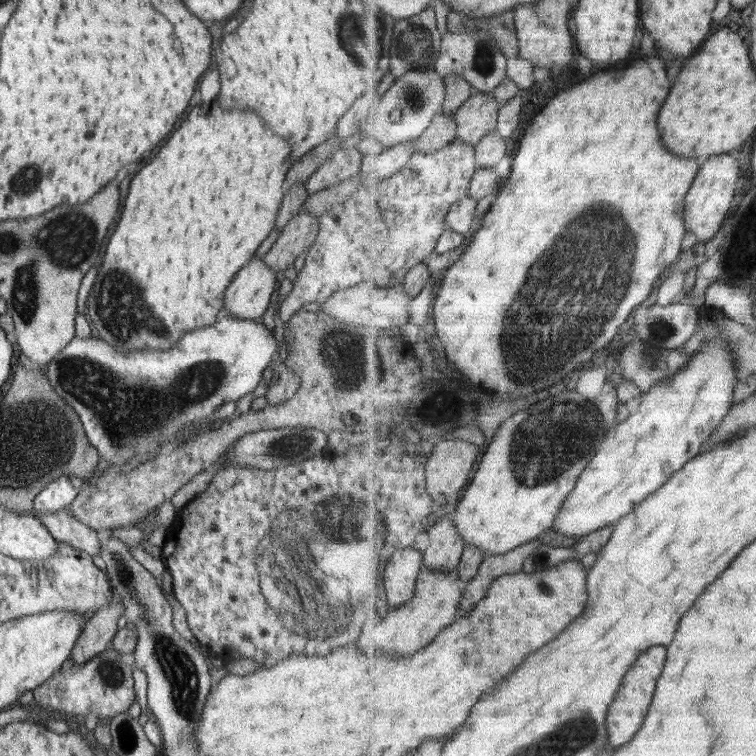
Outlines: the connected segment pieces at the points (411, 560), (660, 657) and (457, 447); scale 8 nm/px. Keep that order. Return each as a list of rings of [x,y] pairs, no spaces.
[[[416,547],[399,550],[385,569],[386,597],[393,608],[416,598],[418,578],[426,565],[425,551]]]
[[[656,645],[644,651],[639,662],[627,672],[627,678],[624,679],[623,687],[619,690],[615,702],[611,704],[608,717],[610,739],[614,747],[632,742],[638,736],[638,732],[643,730],[648,715],[651,713],[652,705],[655,703],[659,682],[667,667],[668,659],[669,647]]]
[[[447,438],[435,443],[435,450],[431,457],[426,460],[427,475],[429,480],[429,491],[435,498],[438,505],[450,504],[450,500],[462,492],[470,484],[470,478],[473,478],[472,472],[476,468],[476,462],[483,455],[483,449],[480,445],[472,444],[456,438]]]

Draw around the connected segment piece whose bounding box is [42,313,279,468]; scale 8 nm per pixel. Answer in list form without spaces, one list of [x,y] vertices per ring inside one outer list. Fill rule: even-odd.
[[[224,314],[214,322],[214,324],[202,329],[195,329],[194,331],[188,331],[185,336],[182,336],[182,340],[176,344],[176,348],[170,348],[168,352],[118,352],[114,350],[114,347],[104,344],[104,340],[100,340],[97,336],[93,336],[88,339],[74,338],[67,346],[57,354],[50,362],[48,362],[45,368],[42,368],[45,372],[45,376],[50,380],[50,384],[54,387],[54,390],[74,408],[74,412],[82,418],[82,422],[85,428],[86,439],[96,448],[99,456],[104,458],[110,466],[126,466],[130,462],[136,462],[138,466],[141,462],[154,457],[159,452],[166,450],[173,450],[177,447],[177,441],[181,439],[181,432],[189,426],[199,420],[199,418],[207,418],[214,414],[220,405],[224,403],[236,403],[242,396],[249,392],[254,392],[262,386],[263,374],[268,368],[269,364],[274,363],[278,359],[278,342],[274,337],[273,332],[267,330],[263,325],[263,320],[260,321],[246,321],[244,319],[238,319],[238,317],[230,317],[230,314]]]

